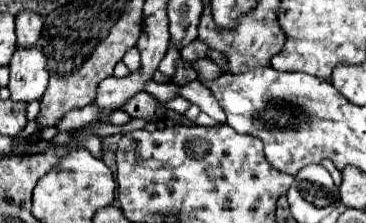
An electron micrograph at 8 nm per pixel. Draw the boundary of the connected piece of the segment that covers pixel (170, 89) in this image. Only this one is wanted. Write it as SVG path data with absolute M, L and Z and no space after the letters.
M149 81L149 87L145 89L145 91L149 91L155 99L159 99L159 101L171 101L171 99L175 99L177 97L177 93L179 93L179 89L181 89L181 85L177 85L177 83L173 83L173 81L169 81L169 83L165 83L165 85L159 85L159 83L155 83L155 81Z

